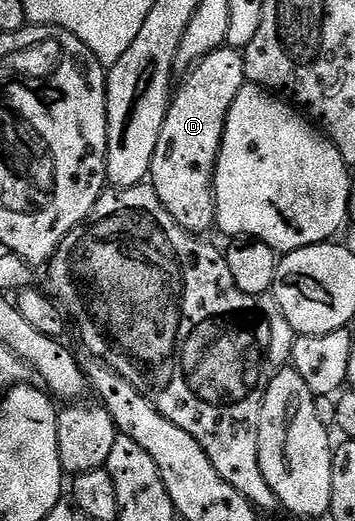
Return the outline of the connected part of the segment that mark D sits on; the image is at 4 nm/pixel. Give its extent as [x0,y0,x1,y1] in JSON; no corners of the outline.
[149,46,248,234]

